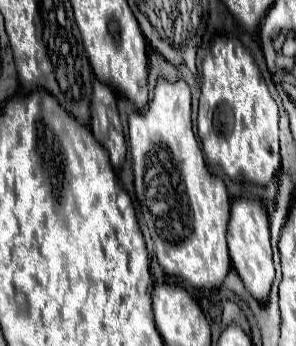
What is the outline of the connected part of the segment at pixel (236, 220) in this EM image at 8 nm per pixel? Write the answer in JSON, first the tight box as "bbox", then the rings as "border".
{"bbox":[228,198,274,302],"border":[[[236,198],[232,200],[230,222],[228,222],[228,248],[234,270],[240,274],[246,290],[260,302],[270,294],[274,282],[272,266],[272,246],[270,246],[270,222],[264,204],[256,198]]]}

